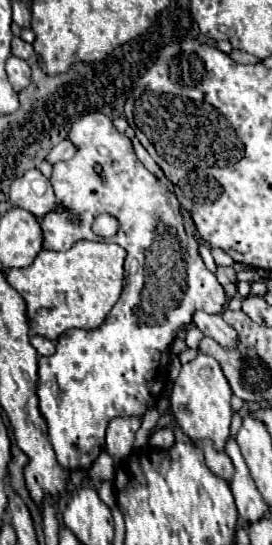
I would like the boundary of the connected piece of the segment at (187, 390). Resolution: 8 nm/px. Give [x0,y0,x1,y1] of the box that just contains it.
[171,354,233,452]

